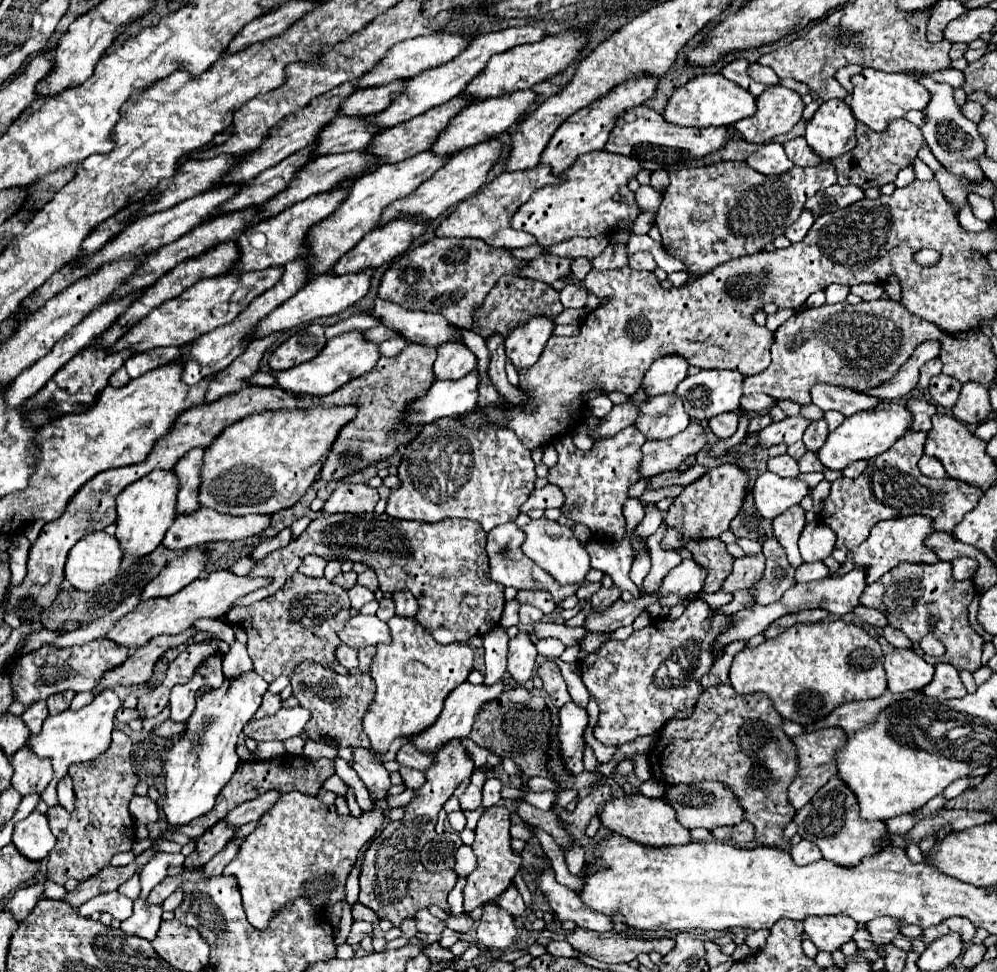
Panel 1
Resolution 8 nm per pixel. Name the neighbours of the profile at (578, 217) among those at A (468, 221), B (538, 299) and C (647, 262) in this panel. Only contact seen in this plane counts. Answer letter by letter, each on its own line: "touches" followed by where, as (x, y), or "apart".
A: touches (525, 202)
B: apart
C: apart

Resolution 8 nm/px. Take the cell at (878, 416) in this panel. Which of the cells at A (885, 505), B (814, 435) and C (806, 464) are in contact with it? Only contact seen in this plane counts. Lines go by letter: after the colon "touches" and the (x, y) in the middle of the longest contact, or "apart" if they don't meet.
A: touches (889, 447)
B: touches (823, 443)
C: touches (819, 460)

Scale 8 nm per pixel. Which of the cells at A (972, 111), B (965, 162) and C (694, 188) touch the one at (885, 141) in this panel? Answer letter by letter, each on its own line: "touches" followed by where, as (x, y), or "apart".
A: apart
B: touches (922, 134)
C: touches (835, 172)

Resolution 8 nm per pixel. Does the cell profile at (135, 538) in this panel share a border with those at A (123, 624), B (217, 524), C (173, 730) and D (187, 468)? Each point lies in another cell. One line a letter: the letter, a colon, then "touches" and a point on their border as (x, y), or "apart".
A: apart
B: touches (167, 530)
C: apart
D: touches (175, 493)

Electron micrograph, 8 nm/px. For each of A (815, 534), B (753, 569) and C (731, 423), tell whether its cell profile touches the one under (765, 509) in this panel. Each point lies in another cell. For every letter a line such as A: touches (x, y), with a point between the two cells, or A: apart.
A: apart
B: apart
C: apart

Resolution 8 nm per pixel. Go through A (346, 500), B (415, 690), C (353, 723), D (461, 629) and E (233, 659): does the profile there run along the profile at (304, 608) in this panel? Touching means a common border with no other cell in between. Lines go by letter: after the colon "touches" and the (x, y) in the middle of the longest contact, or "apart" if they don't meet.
A: apart
B: apart
C: touches (306, 660)
D: touches (266, 596)
E: touches (249, 657)

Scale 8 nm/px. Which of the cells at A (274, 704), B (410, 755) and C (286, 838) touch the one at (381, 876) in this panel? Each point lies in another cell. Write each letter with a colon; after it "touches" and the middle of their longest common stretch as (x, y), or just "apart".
A: apart
B: touches (431, 763)
C: touches (376, 834)

